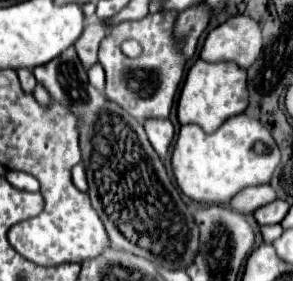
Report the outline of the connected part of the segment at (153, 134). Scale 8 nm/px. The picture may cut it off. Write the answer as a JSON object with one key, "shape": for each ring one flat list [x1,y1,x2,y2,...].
{"shape":[[146,118,144,130,146,130,154,150,158,152,158,156,164,158,170,148,172,136,174,136,174,126,170,124,170,120,168,118]]}

